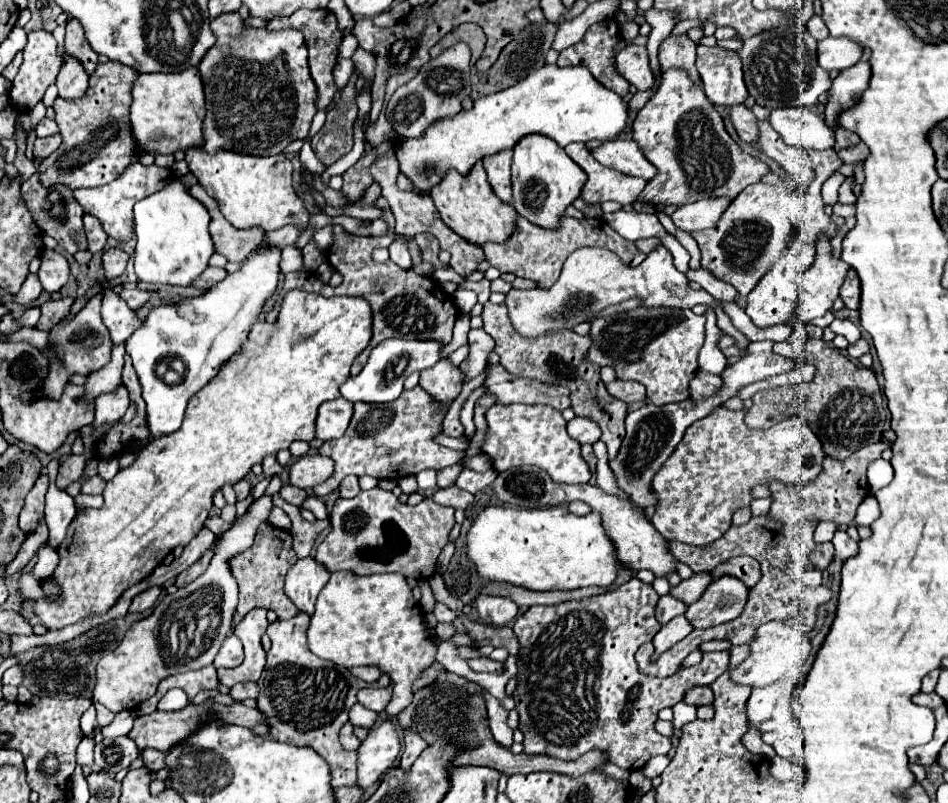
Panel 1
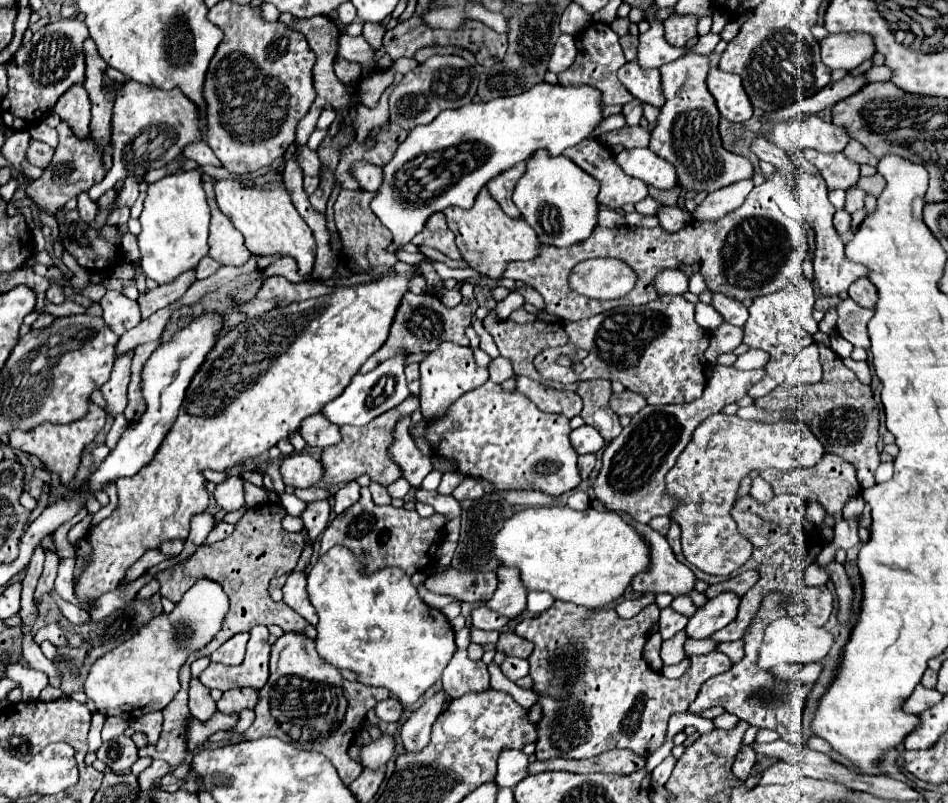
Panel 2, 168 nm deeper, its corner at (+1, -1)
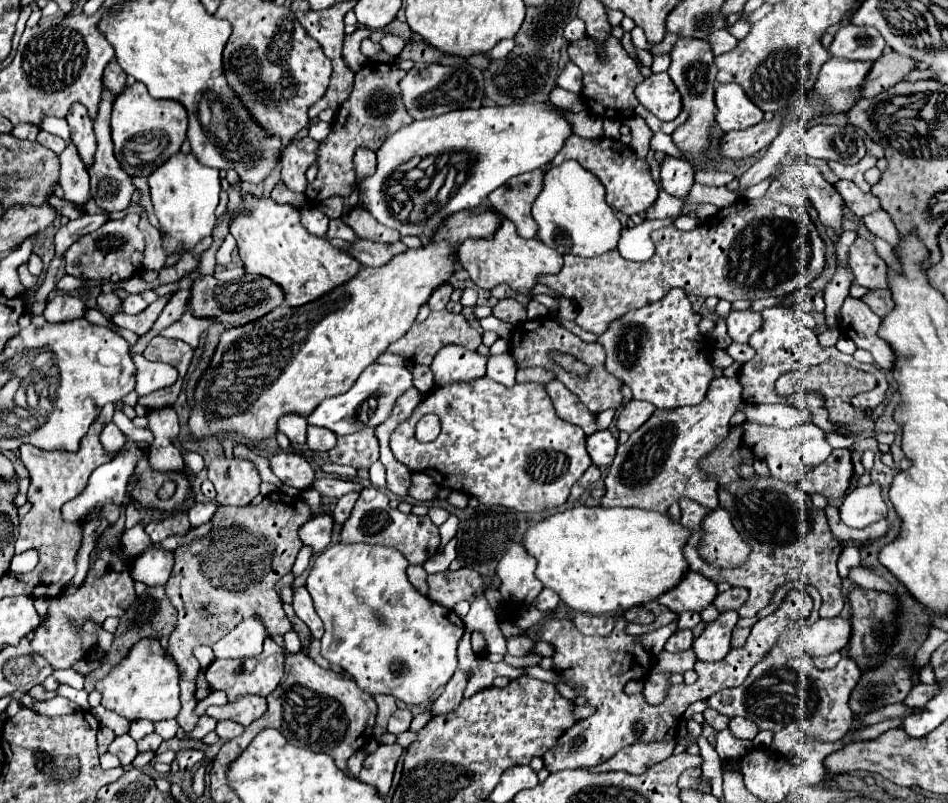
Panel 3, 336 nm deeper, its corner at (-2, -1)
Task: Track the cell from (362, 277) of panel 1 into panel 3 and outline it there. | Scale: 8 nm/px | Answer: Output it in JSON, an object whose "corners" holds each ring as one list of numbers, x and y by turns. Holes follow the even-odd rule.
{"corners":[[447,309,443,311,433,311,423,323,413,323,413,327,407,331,405,337,401,337,399,341,395,341,389,351,395,355,401,355,413,363,421,363,421,365,431,365,435,353,443,347,443,345,461,345,469,351,475,351,481,345,481,333,477,329,473,329,465,317,461,313,449,313]]}

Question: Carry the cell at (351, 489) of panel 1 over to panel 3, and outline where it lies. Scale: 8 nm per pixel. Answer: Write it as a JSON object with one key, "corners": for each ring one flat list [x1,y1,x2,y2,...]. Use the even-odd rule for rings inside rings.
{"corners":[[347,493,347,495,343,495,337,501,337,505,333,509,333,521,335,521,335,525,343,525,347,521,347,517,351,515,351,509,353,509,353,505,357,501,357,495,359,493]]}

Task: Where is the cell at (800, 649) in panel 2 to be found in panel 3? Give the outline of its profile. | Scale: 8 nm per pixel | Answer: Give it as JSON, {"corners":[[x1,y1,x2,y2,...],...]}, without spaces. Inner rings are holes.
{"corners":[[843,617,819,619,809,627,803,625,797,637,805,637,805,647,811,657,831,655,847,647,847,641,851,637,851,623,849,619,843,619]]}

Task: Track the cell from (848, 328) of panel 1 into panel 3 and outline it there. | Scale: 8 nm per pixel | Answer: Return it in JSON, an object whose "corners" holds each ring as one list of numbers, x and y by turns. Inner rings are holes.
{"corners":[[853,297,845,299,841,307,841,321,839,321,841,333,853,339,859,349,869,351,881,369,893,371,897,359,891,345,887,345,877,335,879,327,881,327,881,319,869,309,867,303]]}

